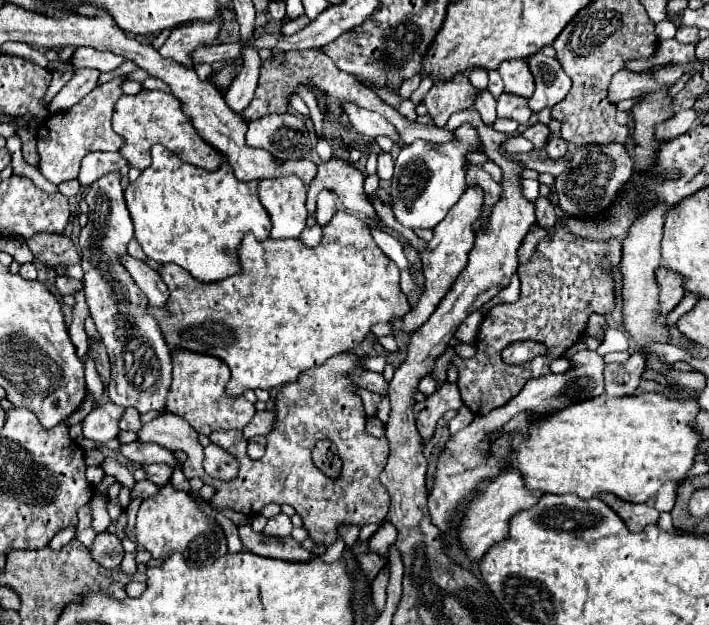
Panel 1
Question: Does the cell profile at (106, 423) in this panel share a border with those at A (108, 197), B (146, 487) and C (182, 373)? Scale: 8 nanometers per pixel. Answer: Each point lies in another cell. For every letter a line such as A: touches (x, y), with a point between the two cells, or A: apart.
A: touches (117, 404)
B: apart
C: apart

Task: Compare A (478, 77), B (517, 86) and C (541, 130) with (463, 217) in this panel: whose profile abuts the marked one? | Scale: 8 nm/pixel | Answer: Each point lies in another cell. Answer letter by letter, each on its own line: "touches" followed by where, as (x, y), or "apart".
A: apart
B: apart
C: apart

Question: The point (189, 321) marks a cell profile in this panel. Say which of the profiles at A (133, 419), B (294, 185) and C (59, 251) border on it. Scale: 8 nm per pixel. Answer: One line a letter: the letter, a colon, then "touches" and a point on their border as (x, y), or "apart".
A: apart
B: touches (284, 238)
C: apart

